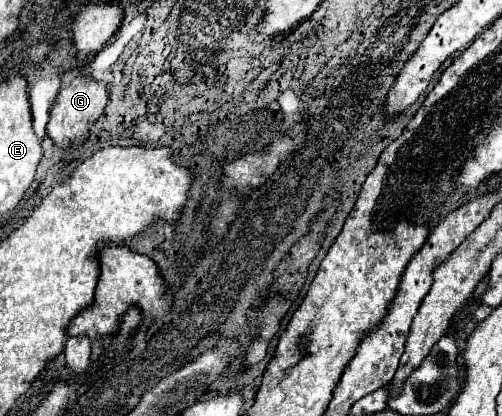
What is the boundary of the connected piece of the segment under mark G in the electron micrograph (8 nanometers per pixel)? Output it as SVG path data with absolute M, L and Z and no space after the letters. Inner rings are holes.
M77 74L73 78L63 80L63 86L61 86L59 96L55 100L55 106L51 110L51 118L49 118L49 124L47 124L47 136L57 146L61 146L65 140L71 146L85 144L85 140L89 138L93 122L97 122L97 118L103 114L107 102L109 102L109 98L107 98L107 86L105 86L105 82L85 80L83 74Z

